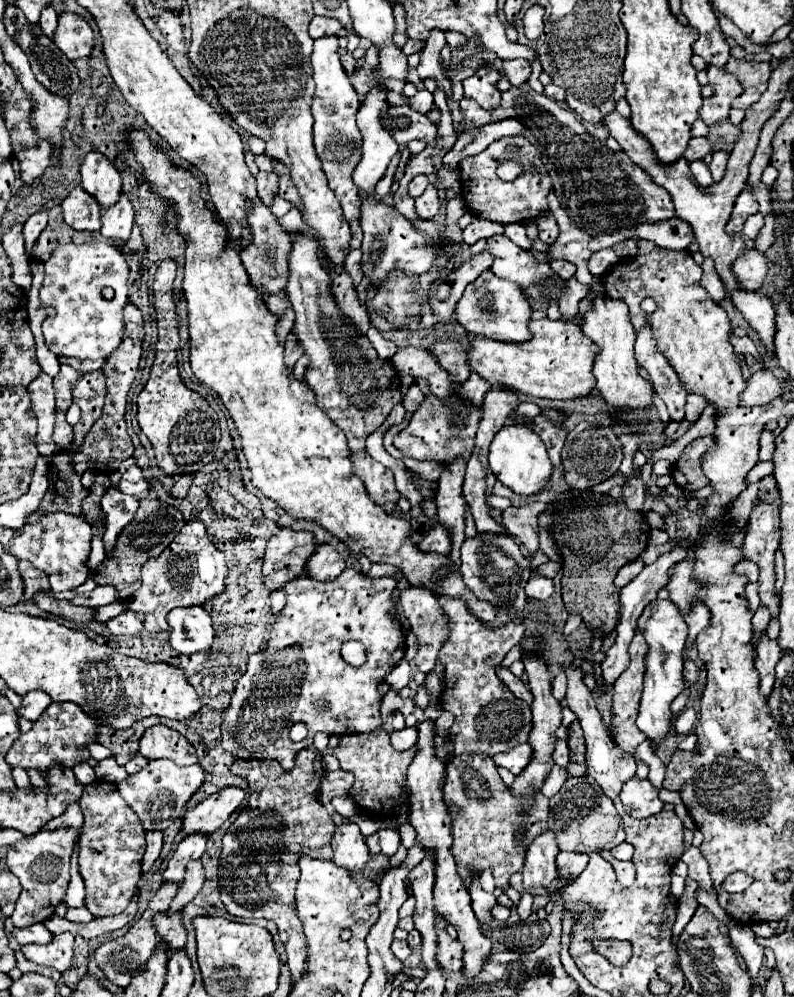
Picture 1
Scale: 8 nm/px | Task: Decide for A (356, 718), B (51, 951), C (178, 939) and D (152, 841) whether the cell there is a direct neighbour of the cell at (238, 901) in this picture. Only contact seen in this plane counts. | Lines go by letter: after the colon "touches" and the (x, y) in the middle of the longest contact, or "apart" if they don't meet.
A: touches (276, 760)
B: apart
C: apart
D: apart

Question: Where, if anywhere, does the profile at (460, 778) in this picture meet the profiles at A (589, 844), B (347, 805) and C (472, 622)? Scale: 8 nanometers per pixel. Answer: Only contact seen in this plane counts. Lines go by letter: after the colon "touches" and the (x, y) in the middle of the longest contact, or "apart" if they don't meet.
A: touches (548, 813)
B: apart
C: touches (474, 753)

